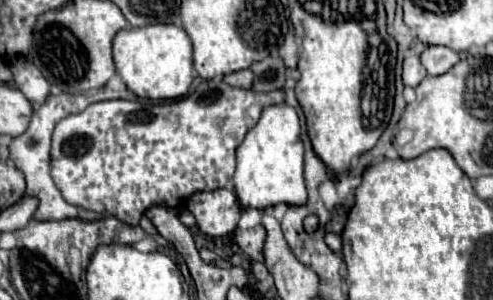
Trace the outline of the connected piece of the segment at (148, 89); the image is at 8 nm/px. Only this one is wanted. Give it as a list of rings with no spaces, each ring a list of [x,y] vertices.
[[[173,23],[121,29],[113,39],[113,59],[117,73],[137,97],[177,99],[189,91],[193,81],[193,51],[189,35]]]

